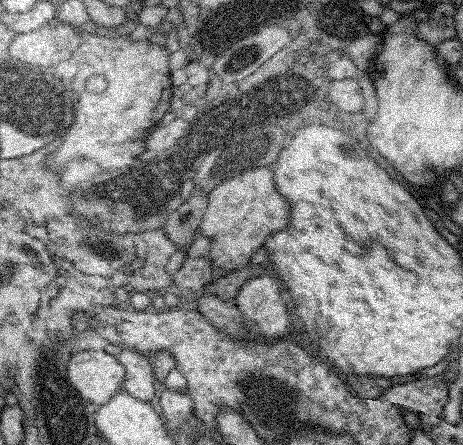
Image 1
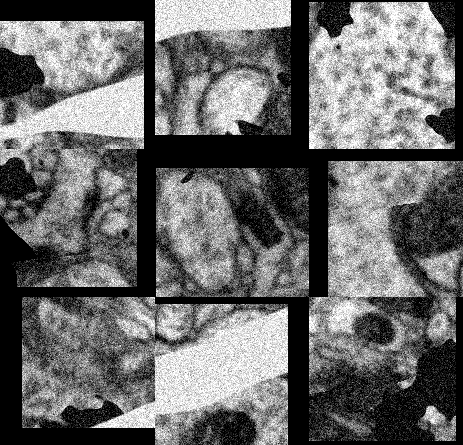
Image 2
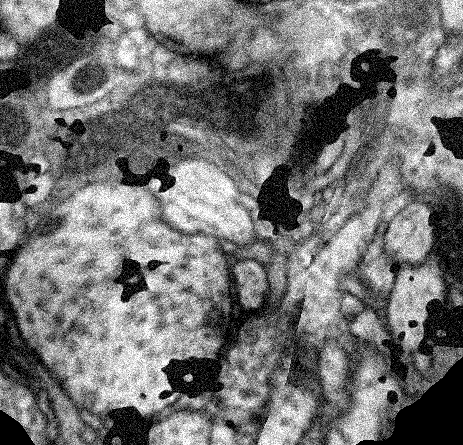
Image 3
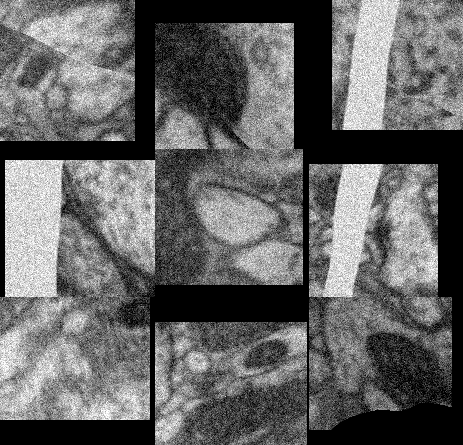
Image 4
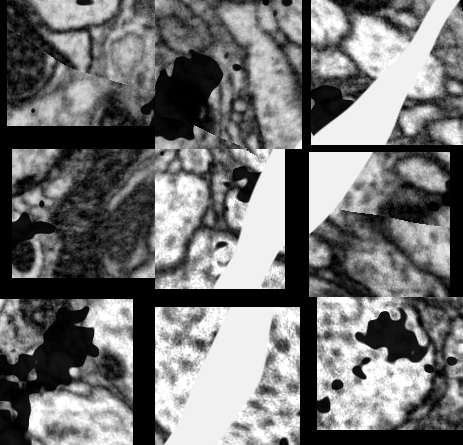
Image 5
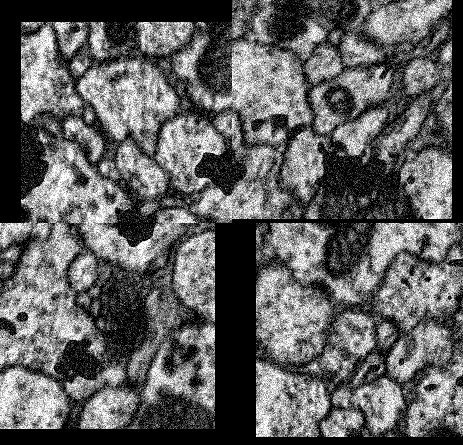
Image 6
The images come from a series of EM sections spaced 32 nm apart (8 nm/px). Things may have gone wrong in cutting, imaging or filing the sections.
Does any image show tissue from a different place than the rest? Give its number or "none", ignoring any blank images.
6

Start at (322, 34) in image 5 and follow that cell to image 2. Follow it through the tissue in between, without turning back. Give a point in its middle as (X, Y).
(235, 104)

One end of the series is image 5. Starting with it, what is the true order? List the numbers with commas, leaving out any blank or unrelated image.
5, 3, 1, 4, 2

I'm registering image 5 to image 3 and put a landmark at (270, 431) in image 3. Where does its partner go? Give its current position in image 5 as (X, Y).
(438, 255)

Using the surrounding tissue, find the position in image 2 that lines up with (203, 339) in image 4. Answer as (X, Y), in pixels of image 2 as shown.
(433, 299)

